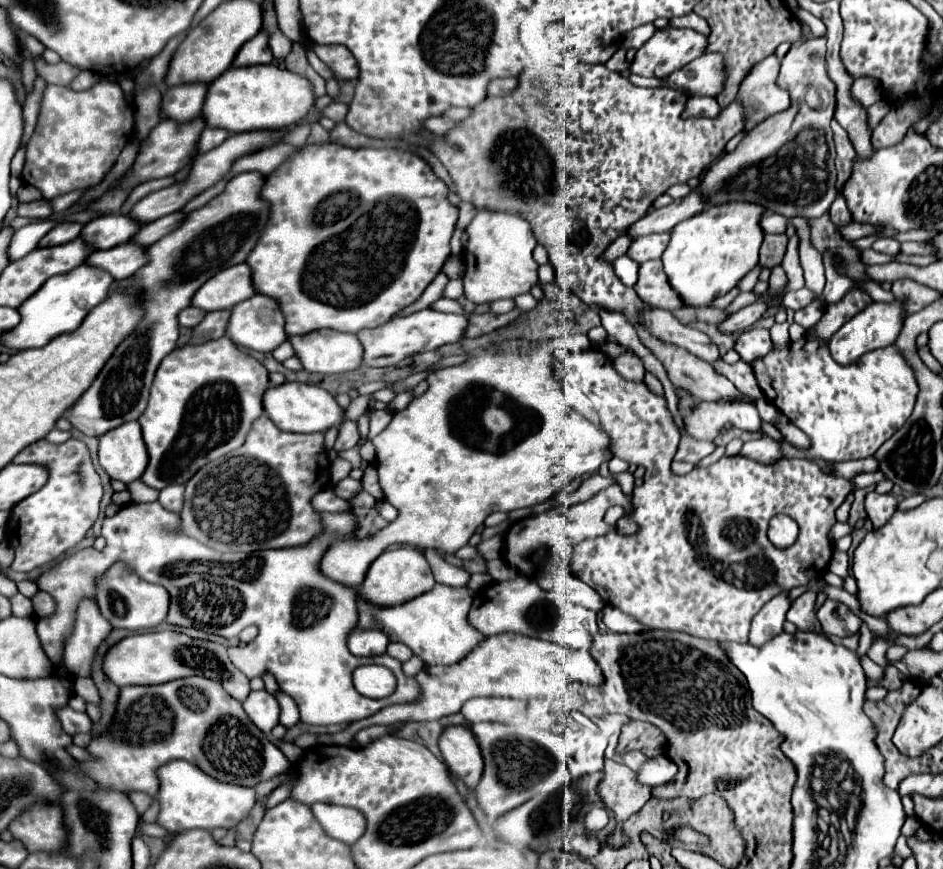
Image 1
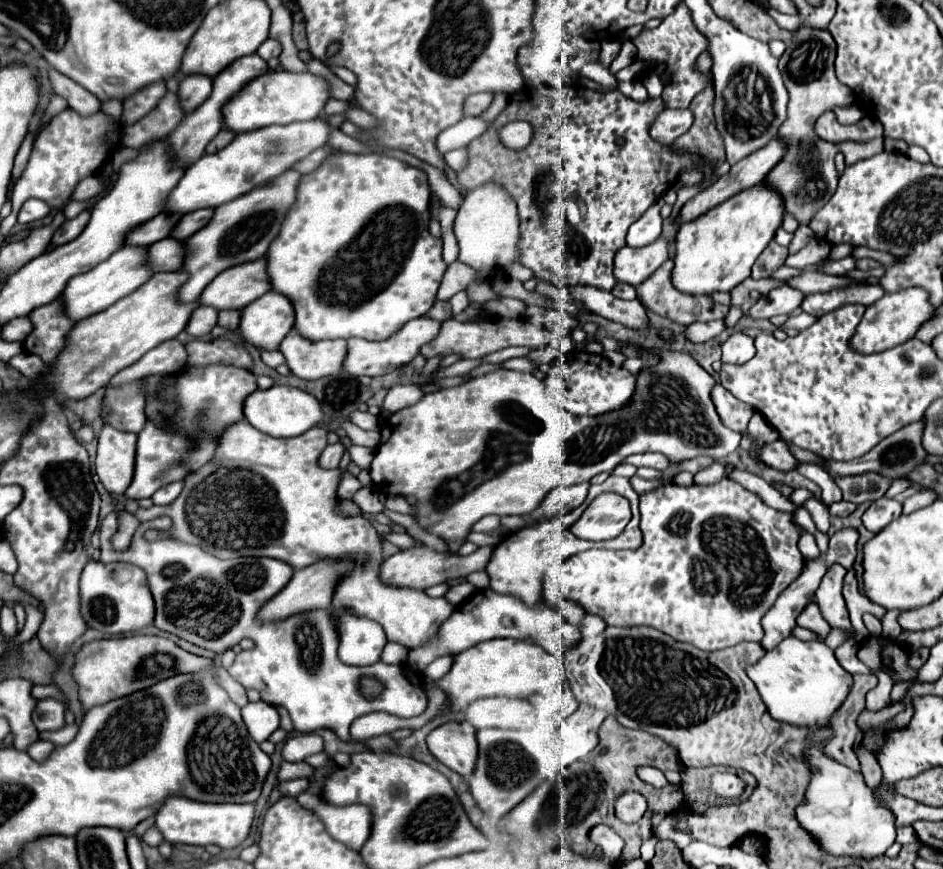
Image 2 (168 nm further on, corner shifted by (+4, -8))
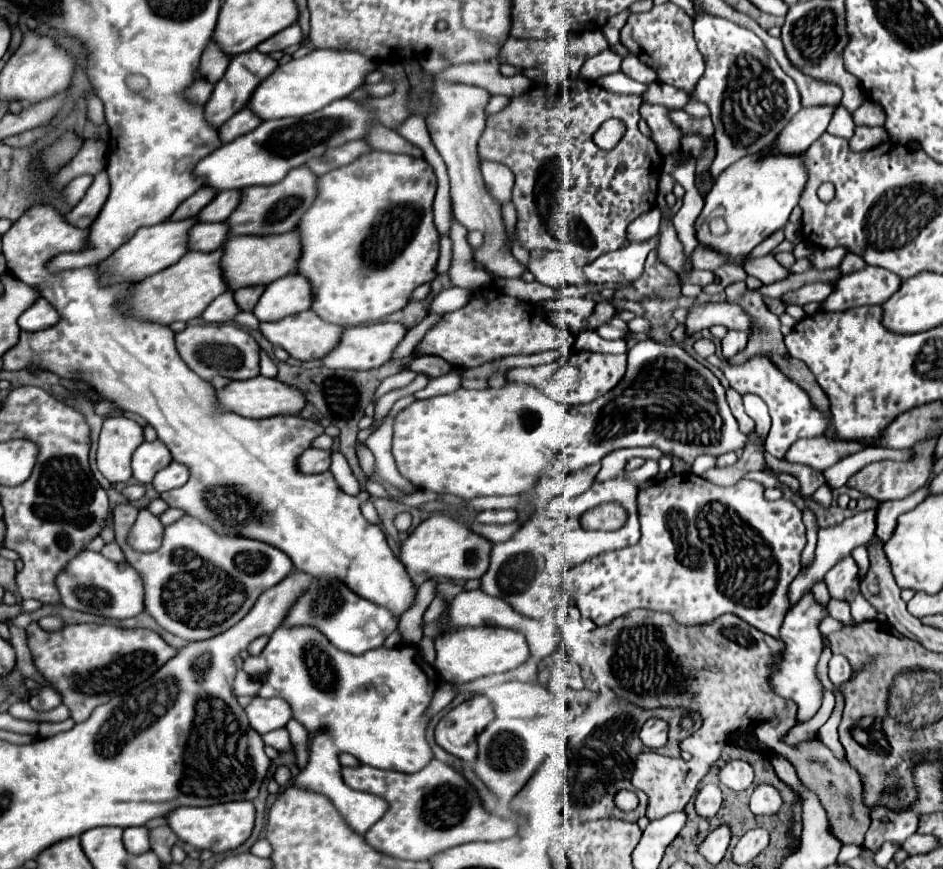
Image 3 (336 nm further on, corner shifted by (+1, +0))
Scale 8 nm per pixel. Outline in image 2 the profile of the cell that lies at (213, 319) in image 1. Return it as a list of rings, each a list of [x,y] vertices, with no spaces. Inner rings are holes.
[[[229,310],[229,314],[227,312],[219,314],[219,326],[223,326],[223,328],[235,330],[239,326],[239,322],[241,322],[241,310]]]

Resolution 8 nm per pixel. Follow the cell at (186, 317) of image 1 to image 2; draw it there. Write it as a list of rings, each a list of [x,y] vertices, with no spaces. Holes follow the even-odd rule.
[[[199,306],[193,312],[193,316],[191,316],[191,320],[189,320],[189,324],[187,324],[185,330],[191,336],[195,336],[195,338],[207,336],[213,330],[213,326],[217,324],[217,314],[219,312],[215,312],[215,308],[203,308],[203,306]]]

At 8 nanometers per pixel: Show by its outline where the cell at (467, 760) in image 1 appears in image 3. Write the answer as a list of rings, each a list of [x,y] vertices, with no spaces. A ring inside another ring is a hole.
[[[474,696],[454,710],[450,710],[436,726],[434,738],[436,744],[442,746],[448,754],[454,754],[462,760],[474,760],[478,746],[476,736],[478,728],[486,728],[486,724],[494,718],[492,708],[484,696]]]

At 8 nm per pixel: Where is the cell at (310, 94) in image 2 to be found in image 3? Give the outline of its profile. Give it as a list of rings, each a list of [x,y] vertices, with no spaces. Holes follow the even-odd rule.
[[[312,50],[304,58],[280,64],[252,94],[246,108],[254,110],[260,120],[274,120],[286,116],[306,116],[338,98],[346,98],[352,90],[364,84],[364,76],[376,68],[374,60],[362,58],[356,52]]]

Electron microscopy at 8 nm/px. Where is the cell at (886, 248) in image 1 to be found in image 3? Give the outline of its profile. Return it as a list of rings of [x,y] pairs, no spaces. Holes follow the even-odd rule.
[[[852,252],[846,254],[846,258],[844,258],[842,264],[840,264],[842,274],[850,274],[850,272],[856,272],[856,270],[862,270],[862,268],[866,268],[864,258],[858,256],[858,254],[852,254]]]

